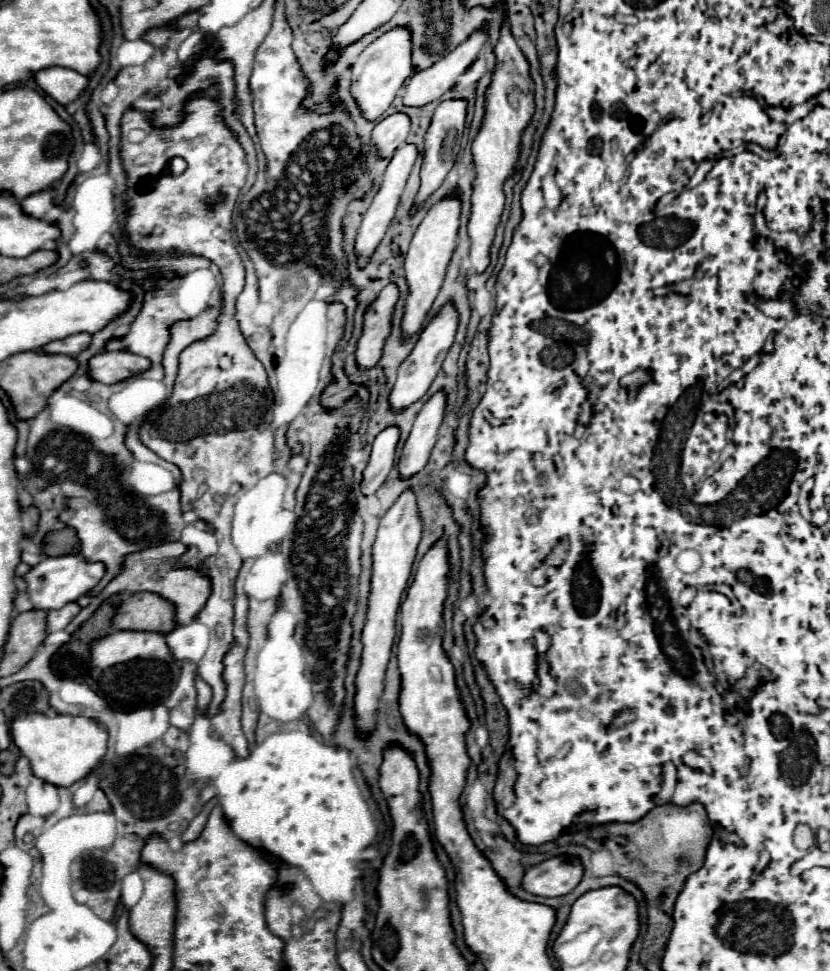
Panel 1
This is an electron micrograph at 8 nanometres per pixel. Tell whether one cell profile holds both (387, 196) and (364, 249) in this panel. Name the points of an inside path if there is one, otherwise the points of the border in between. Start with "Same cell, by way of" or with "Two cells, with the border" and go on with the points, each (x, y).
Same cell, by way of (369, 223)

